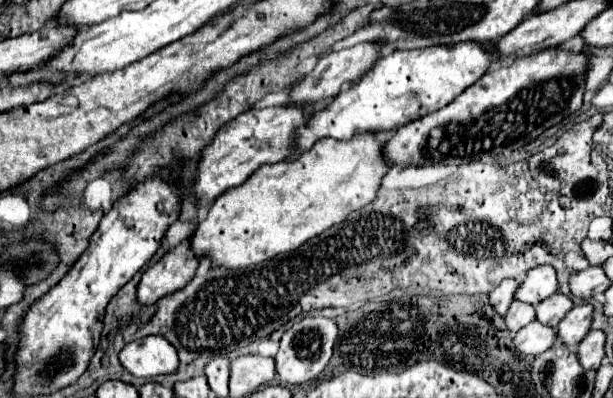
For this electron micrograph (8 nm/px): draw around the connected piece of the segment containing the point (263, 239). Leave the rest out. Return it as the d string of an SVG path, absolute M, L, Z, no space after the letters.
M366 135L364 139L350 139L348 143L322 139L320 143L316 143L316 147L312 147L312 151L308 151L308 155L300 155L300 163L282 161L260 167L242 185L228 189L210 205L206 219L196 225L196 231L190 239L190 249L196 257L206 257L212 267L226 269L258 265L266 259L276 257L278 253L298 249L308 239L324 233L336 223L342 223L350 213L374 201L380 179L390 169L384 167L384 163L380 163L376 155L380 155L380 143L374 139L374 135Z

